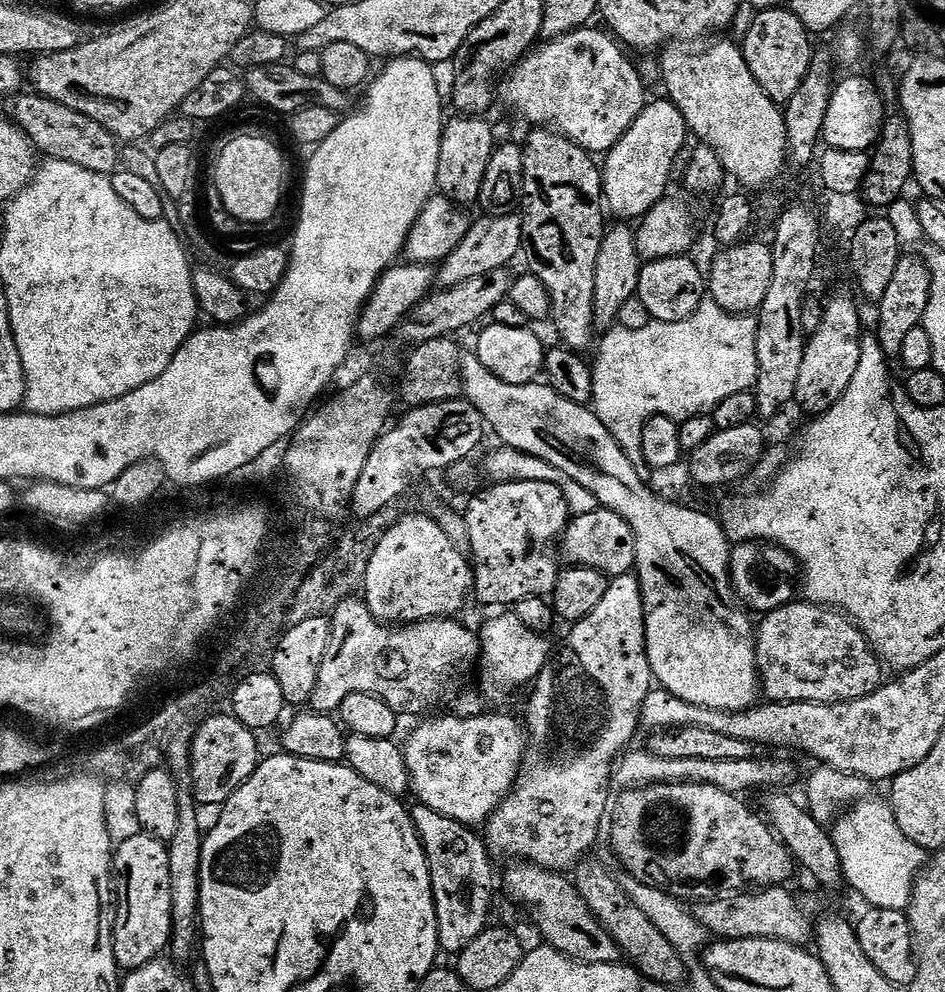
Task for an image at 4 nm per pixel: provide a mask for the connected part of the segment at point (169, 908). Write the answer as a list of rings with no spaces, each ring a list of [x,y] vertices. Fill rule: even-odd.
[[[137,833],[119,843],[113,855],[118,897],[113,928],[114,954],[117,967],[124,972],[159,959],[172,939],[173,884],[168,844],[148,833]]]

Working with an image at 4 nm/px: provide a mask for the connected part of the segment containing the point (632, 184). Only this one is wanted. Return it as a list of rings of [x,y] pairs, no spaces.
[[[667,98],[645,103],[640,117],[602,160],[602,175],[606,193],[606,208],[616,218],[645,216],[655,204],[664,199],[672,180],[672,167],[690,137],[690,129],[682,110]]]

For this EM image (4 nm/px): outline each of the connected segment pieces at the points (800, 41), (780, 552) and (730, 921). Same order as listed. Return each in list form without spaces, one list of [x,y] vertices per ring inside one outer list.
[[[765,8],[757,11],[753,25],[742,36],[744,57],[758,82],[771,100],[786,102],[798,94],[798,86],[806,78],[812,65],[813,37],[808,27],[788,8]]]
[[[745,540],[737,543],[732,550],[732,587],[737,596],[753,613],[767,614],[782,606],[793,603],[796,596],[796,580],[801,579],[799,560],[792,553],[771,542]]]
[[[784,886],[763,890],[740,890],[730,900],[717,896],[695,905],[696,916],[713,932],[713,937],[726,940],[738,938],[774,938],[791,944],[807,945],[814,936],[814,920],[788,893]]]

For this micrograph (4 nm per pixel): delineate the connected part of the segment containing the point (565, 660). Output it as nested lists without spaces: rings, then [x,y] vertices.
[[[629,574],[626,576],[613,576],[611,579],[609,579],[608,582],[608,589],[606,590],[606,594],[602,597],[602,602],[598,603],[598,606],[594,607],[594,610],[590,611],[590,614],[586,614],[584,618],[577,621],[576,623],[573,623],[571,627],[568,629],[568,637],[564,640],[564,645],[559,645],[558,651],[553,655],[548,667],[541,670],[540,675],[536,677],[534,681],[534,687],[536,689],[532,692],[532,697],[528,700],[528,720],[526,719],[526,735],[528,737],[528,747],[524,754],[524,762],[520,766],[520,777],[516,780],[516,787],[512,789],[511,792],[509,792],[507,798],[499,804],[498,807],[496,807],[495,812],[492,813],[491,816],[488,817],[486,821],[486,829],[488,828],[488,836],[486,835],[486,843],[487,843],[487,849],[489,853],[493,857],[498,858],[498,856],[520,856],[516,858],[523,858],[525,861],[531,862],[533,864],[539,865],[540,868],[551,868],[553,870],[568,870],[564,868],[571,869],[573,866],[579,865],[581,861],[585,859],[584,856],[587,854],[588,851],[595,849],[597,847],[598,842],[596,842],[596,839],[600,836],[600,823],[605,823],[606,820],[606,813],[609,811],[610,808],[610,800],[608,804],[608,784],[609,788],[610,785],[613,783],[614,780],[614,765],[617,760],[620,759],[622,753],[629,747],[628,744],[631,742],[632,739],[636,736],[636,731],[641,731],[642,728],[642,721],[640,718],[640,711],[642,710],[642,706],[644,705],[644,700],[649,696],[649,694],[652,692],[652,689],[654,687],[654,677],[652,675],[652,667],[650,666],[650,662],[648,661],[648,651],[646,650],[646,622],[644,621],[644,595],[642,594],[642,590],[640,589],[640,577],[635,574]]]

